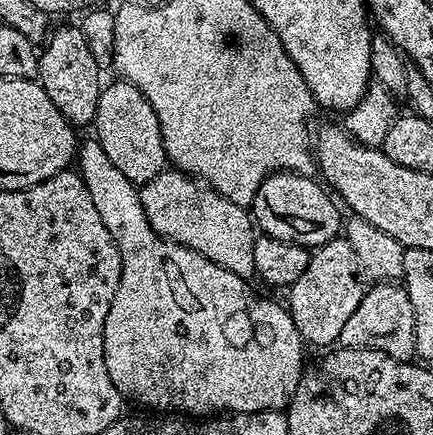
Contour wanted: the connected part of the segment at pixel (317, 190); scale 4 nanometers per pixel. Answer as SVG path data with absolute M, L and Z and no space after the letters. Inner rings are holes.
M275 171L259 185L253 198L251 218L260 234L275 237L275 241L316 249L342 234L340 210L338 200L316 178L296 175L294 171Z

